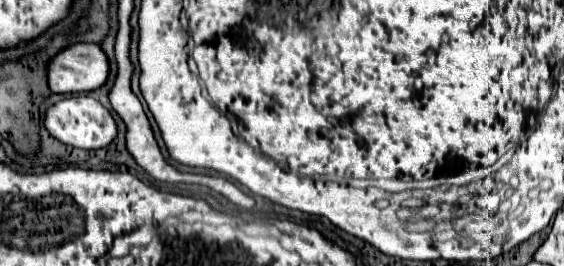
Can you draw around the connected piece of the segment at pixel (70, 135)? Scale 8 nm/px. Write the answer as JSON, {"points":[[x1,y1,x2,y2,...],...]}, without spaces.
{"points":[[72,96,72,98,64,98,62,102,54,104,48,112,46,112,46,120,44,120,48,132,58,138,64,144,76,146,76,148,84,148,84,150,98,150,98,148,106,148,118,134,118,126,116,120,112,116,110,110,106,110,98,100,94,100,92,96]]}

